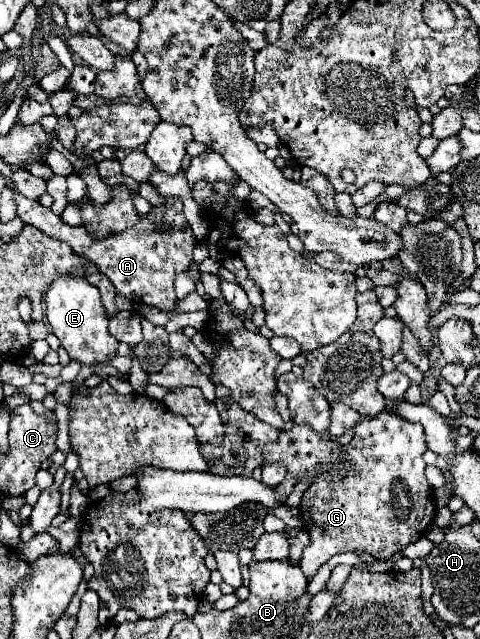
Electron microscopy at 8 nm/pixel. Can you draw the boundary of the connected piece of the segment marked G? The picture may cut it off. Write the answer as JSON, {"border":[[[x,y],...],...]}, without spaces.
{"border":[[[381,412],[373,418],[361,420],[359,426],[355,426],[355,436],[347,444],[347,452],[357,474],[345,478],[339,486],[327,486],[327,482],[319,478],[305,490],[301,500],[303,528],[311,536],[311,546],[305,548],[303,560],[299,564],[307,580],[313,580],[319,566],[335,554],[357,550],[373,554],[375,558],[391,558],[393,554],[403,550],[407,544],[419,540],[427,532],[435,518],[435,504],[431,496],[431,486],[425,478],[425,450],[427,442],[423,428],[419,424],[399,418],[393,412]]]}

